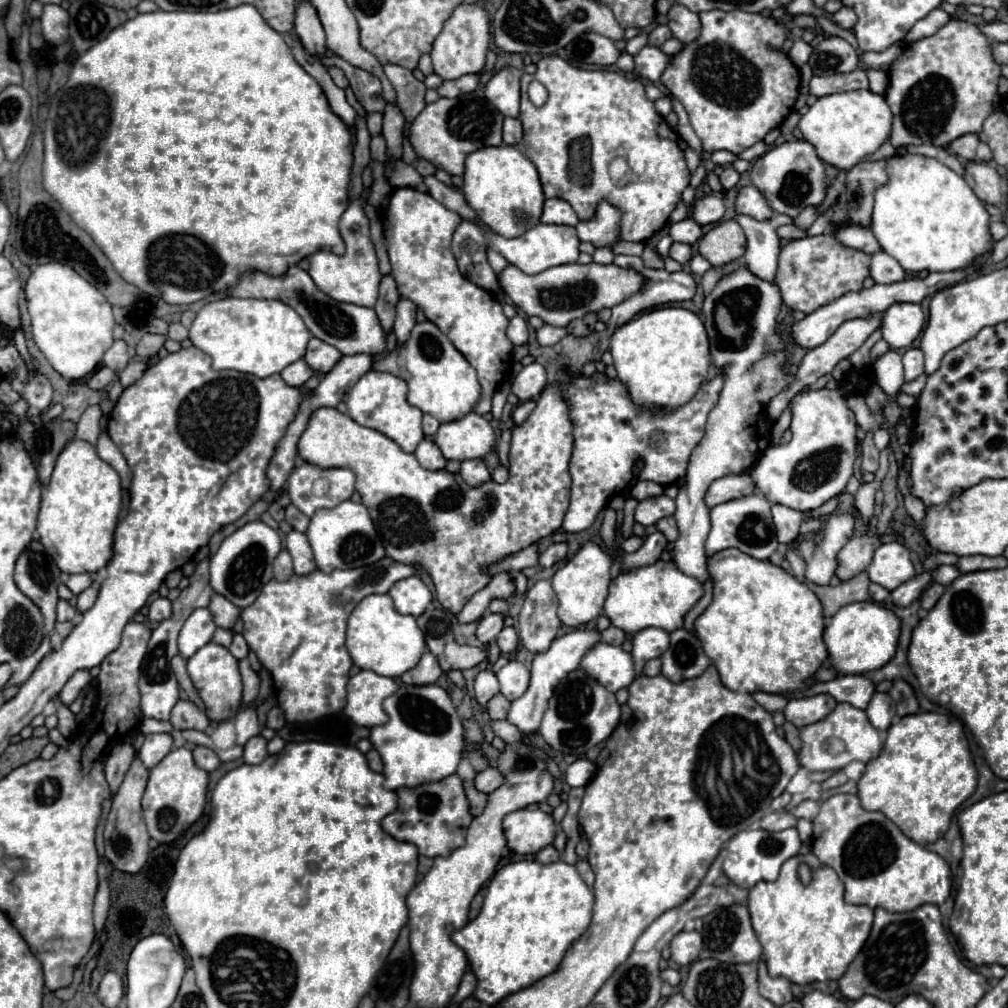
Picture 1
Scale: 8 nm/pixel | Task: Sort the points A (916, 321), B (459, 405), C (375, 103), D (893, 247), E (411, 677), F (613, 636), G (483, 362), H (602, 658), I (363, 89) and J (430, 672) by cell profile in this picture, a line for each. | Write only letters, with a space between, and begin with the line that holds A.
A
B
C I
D
E J
F
G
H

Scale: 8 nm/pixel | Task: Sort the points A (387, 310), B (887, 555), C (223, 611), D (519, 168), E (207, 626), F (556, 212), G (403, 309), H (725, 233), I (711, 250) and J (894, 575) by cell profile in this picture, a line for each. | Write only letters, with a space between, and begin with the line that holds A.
A
B J
C
D
E
F
G
H I

